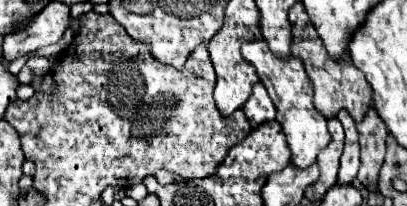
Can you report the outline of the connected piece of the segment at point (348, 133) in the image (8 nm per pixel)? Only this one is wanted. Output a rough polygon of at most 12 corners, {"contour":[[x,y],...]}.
{"contour":[[347,110],[337,114],[345,128],[339,184],[351,184],[359,170],[359,134]]}

